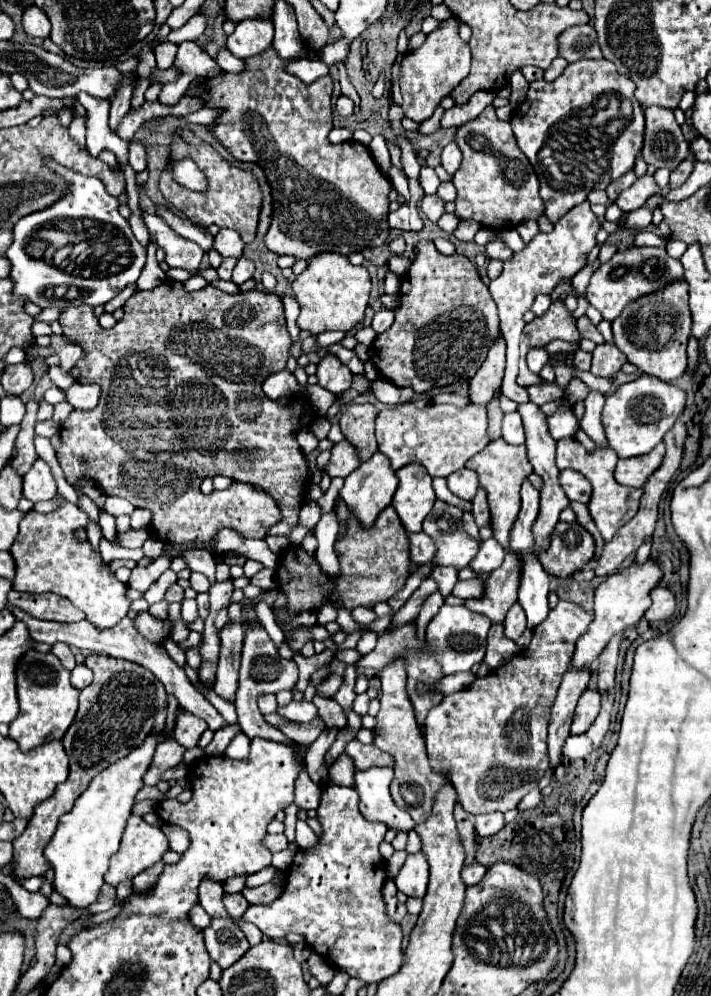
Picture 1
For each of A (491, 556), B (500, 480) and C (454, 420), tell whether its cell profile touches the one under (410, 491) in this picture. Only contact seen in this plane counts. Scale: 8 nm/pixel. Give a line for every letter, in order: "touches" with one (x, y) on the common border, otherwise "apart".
A: apart
B: apart
C: touches (419, 464)

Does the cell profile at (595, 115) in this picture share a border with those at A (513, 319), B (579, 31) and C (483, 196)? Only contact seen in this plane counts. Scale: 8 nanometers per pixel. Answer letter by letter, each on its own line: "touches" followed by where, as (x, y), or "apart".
A: touches (569, 210)
B: touches (586, 58)
C: touches (530, 163)

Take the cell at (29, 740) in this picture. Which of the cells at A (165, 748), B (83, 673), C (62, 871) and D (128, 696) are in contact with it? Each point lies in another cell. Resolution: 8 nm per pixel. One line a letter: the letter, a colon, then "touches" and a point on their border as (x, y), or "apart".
A: apart
B: touches (71, 682)
C: apart
D: touches (75, 715)

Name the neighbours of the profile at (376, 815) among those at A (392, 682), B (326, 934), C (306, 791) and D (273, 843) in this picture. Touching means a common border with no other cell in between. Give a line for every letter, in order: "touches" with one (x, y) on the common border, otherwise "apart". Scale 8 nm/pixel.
A: touches (395, 801)
B: touches (363, 815)
C: apart
D: apart

